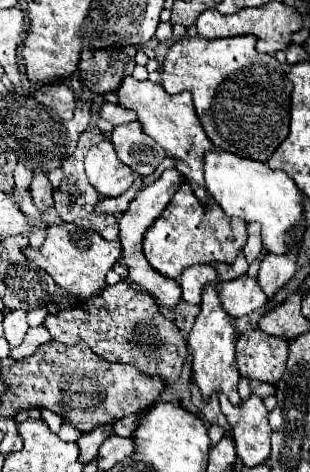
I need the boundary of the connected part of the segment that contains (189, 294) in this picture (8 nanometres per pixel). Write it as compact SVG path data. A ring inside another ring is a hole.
M189 267L189 271L185 271L185 275L181 275L179 279L183 299L191 305L199 305L203 287L213 285L217 281L217 271L213 267Z

